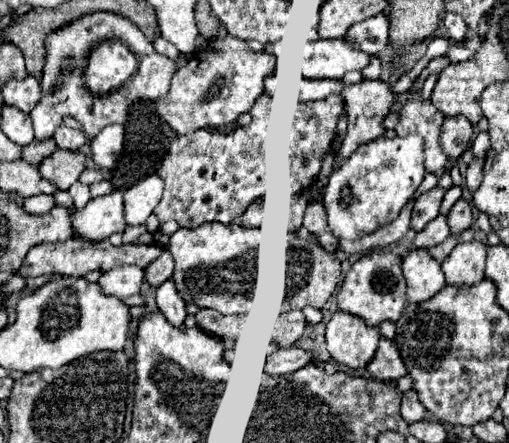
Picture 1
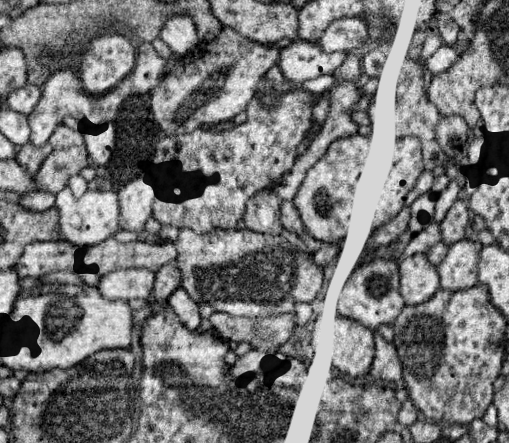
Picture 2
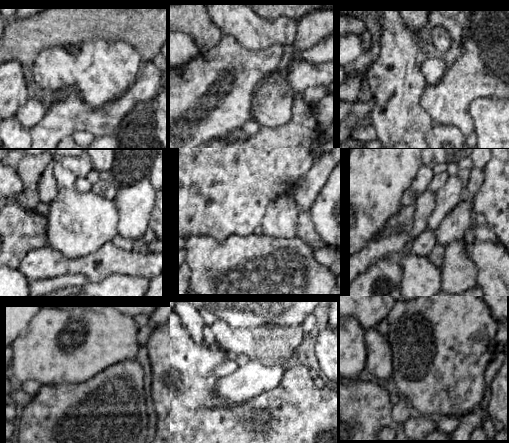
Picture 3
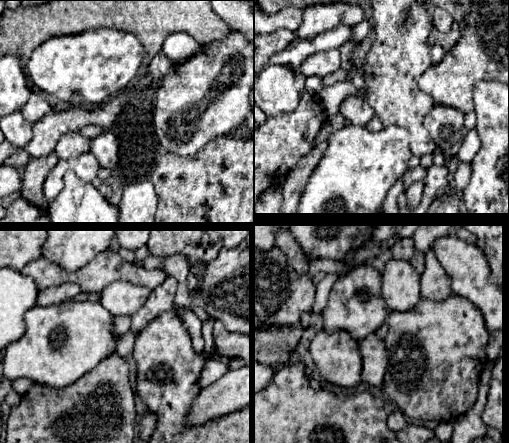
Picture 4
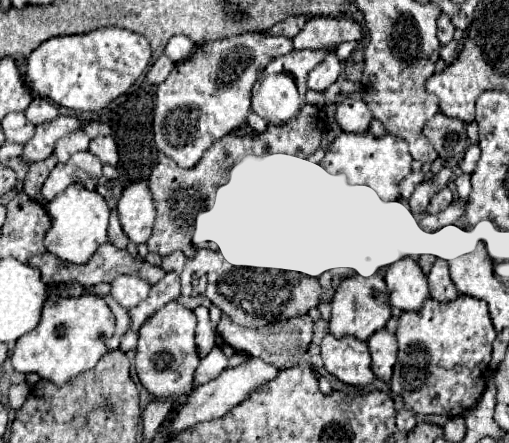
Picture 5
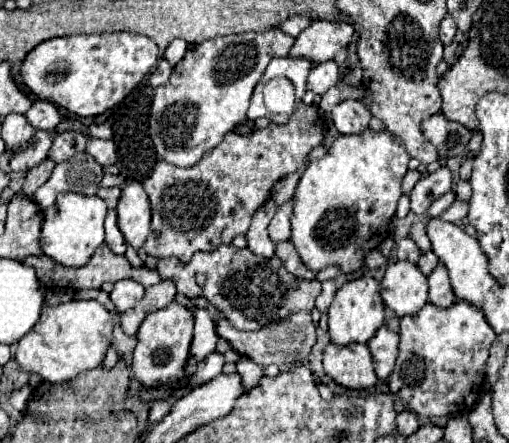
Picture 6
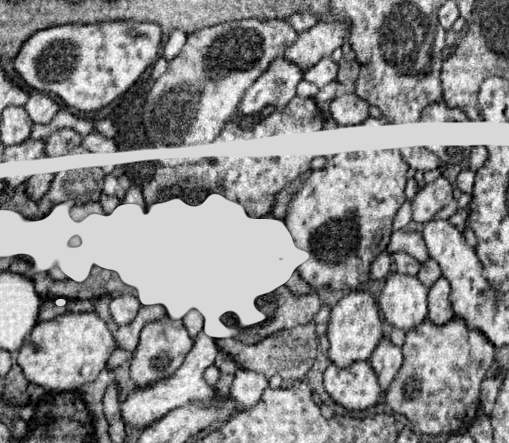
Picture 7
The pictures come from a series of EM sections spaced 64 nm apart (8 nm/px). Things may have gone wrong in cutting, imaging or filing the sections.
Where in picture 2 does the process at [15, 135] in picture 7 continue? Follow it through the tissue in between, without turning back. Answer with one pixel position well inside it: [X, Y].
[14, 127]

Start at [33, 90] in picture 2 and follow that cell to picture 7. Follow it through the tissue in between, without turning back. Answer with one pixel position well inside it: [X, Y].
[42, 110]

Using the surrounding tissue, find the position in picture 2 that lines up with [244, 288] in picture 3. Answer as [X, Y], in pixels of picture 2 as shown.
[234, 289]

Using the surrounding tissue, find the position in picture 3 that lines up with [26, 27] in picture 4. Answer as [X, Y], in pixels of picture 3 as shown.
[24, 35]

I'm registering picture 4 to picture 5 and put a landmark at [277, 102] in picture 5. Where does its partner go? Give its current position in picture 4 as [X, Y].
[276, 93]

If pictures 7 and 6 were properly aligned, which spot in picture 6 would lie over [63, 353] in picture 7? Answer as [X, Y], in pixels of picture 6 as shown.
[63, 343]

